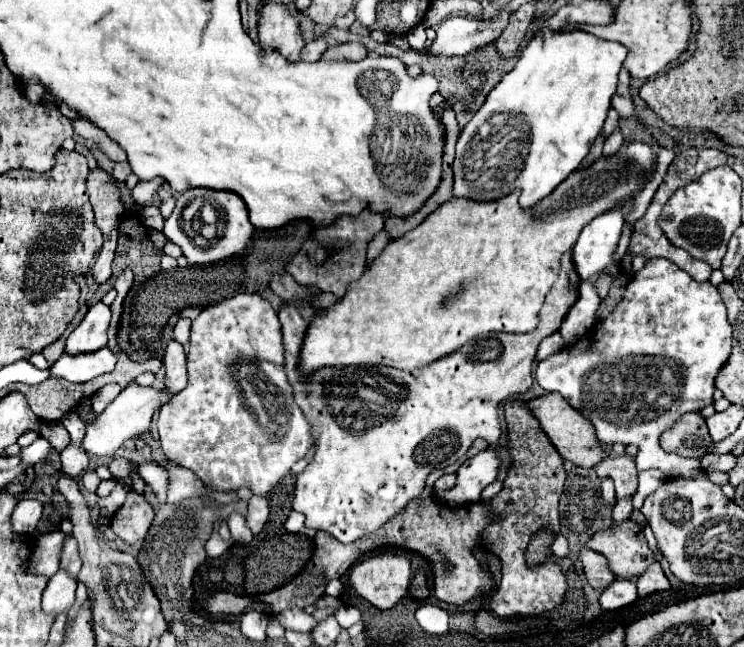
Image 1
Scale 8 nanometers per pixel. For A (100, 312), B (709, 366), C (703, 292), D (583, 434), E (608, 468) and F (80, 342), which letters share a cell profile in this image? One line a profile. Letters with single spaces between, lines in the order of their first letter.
A F
B C
D
E

